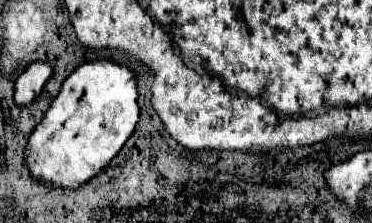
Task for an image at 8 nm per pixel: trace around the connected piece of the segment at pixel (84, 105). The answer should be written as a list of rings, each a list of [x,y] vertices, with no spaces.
[[[85,61],[79,65],[63,83],[59,95],[53,99],[47,115],[43,121],[35,127],[35,131],[29,137],[27,145],[27,165],[33,177],[39,181],[45,181],[47,185],[65,185],[69,189],[77,189],[77,185],[85,183],[87,179],[95,177],[125,145],[125,141],[135,131],[135,125],[139,121],[139,91],[137,91],[137,79],[131,69],[125,65],[113,63],[113,61]]]

